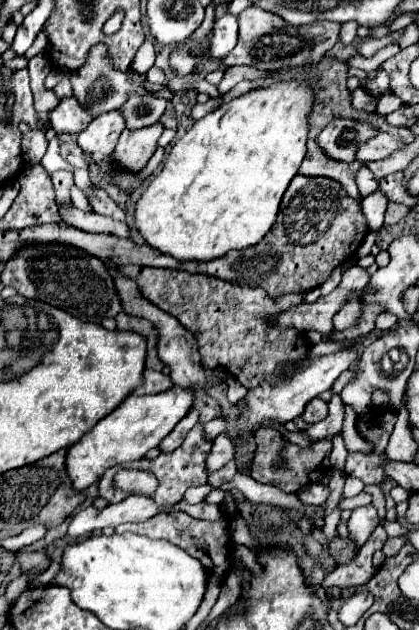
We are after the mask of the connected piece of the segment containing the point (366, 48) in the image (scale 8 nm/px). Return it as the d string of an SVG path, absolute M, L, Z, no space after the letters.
M403 29L388 34L381 38L373 38L370 40L363 40L359 45L359 53L365 57L372 57L377 51L385 46L399 40L403 36Z

